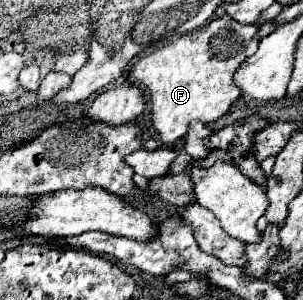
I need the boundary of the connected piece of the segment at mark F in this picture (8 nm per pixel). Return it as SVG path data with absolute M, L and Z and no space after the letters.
M221 16L207 22L203 28L183 34L179 40L143 56L131 70L131 78L151 92L153 126L163 144L173 144L187 134L191 120L211 124L229 112L241 96L233 72L255 54L259 26L239 24L231 16Z

